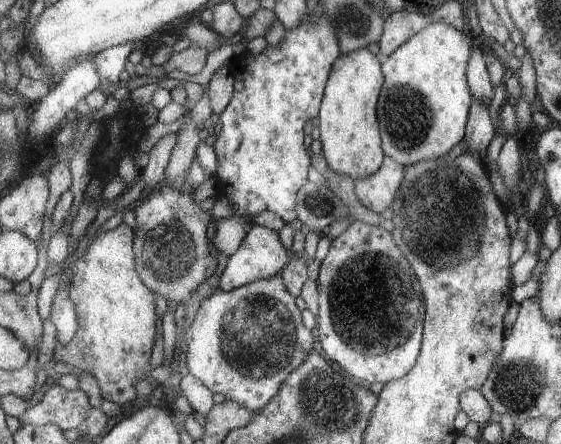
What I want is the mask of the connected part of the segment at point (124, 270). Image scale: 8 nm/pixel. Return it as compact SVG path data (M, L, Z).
M121 223L117 228L102 232L92 240L86 255L70 262L72 281L68 283L68 299L74 303L78 317L78 331L68 345L56 347L58 362L70 365L96 377L100 383L102 397L118 405L132 403L136 393L136 383L150 375L150 359L154 351L158 317L156 316L156 294L144 285L136 269L134 251L135 229Z

